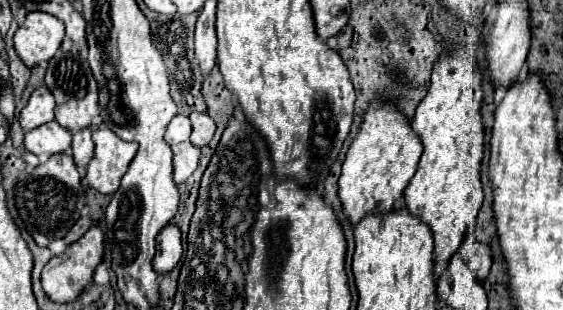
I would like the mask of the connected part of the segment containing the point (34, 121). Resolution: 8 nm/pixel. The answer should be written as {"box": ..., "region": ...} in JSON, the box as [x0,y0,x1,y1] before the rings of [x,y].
{"box":[20,85,54,131],"region":[[[42,85],[38,89],[34,89],[34,93],[30,95],[26,107],[20,111],[20,127],[24,131],[36,129],[42,123],[48,123],[54,119],[54,97],[52,93]]]}

